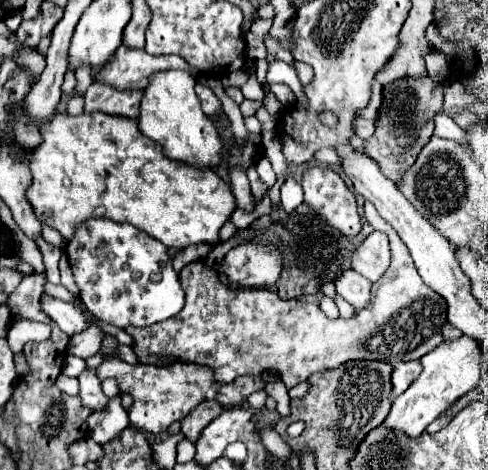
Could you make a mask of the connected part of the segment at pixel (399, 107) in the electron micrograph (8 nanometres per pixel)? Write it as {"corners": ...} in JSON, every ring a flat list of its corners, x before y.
{"corners":[[402,78,392,82,390,86,384,86,384,104,380,108,380,120,376,124,374,136,366,140,364,154,378,162,386,178,398,182,402,172,414,164,418,152,428,144,434,132,432,118,438,112,442,112,442,102,442,88,434,84,430,78]]}

